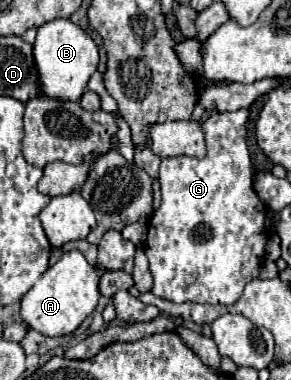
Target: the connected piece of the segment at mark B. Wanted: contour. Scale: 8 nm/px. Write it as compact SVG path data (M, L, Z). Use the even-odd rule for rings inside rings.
M52 20L38 28L38 36L32 44L34 66L38 72L38 94L52 100L80 100L90 76L98 68L98 46L94 40L70 20Z

